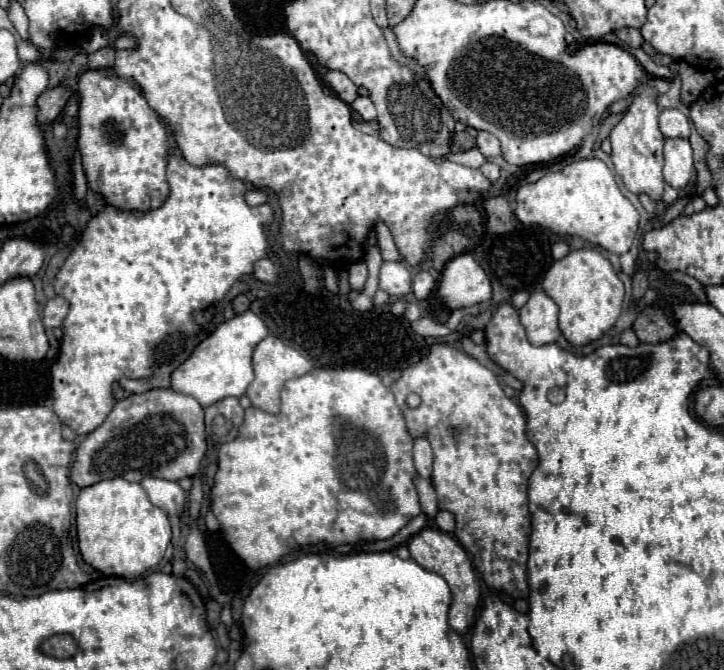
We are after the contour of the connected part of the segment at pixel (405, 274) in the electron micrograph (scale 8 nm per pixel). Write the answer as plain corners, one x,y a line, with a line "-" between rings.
383,261
379,269
379,287
391,297
403,297
411,291
411,273
401,261

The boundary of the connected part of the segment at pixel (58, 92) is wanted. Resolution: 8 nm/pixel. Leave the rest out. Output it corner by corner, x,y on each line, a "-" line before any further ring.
53,87
49,91
45,91
39,99
37,99
37,125
47,125
47,123
53,123
63,105
67,103
71,91
67,87

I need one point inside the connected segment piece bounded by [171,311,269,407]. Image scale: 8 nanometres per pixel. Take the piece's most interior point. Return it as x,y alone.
219,368

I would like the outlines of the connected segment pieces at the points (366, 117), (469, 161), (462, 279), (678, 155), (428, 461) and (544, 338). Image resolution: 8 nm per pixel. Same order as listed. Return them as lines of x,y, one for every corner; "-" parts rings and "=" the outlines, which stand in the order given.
357,97
357,99
351,103
351,107
363,117
363,121
373,121
373,119
377,117
375,105
371,103
369,97
=
477,147
467,149
467,151
459,151
459,153
447,153
445,159
467,165
467,167
481,167
485,163
485,157
481,155
481,151
=
471,253
453,257
441,271
441,279
435,289
437,301
449,309
463,309
491,299
491,283
481,265
=
665,139
663,179
673,189
687,187
693,171
693,153
687,139
=
421,435
421,437
415,439
415,445
413,445
413,459
415,459
415,467
417,467
417,471
419,471
425,479
431,479
433,451
431,451
429,439
427,439
425,435
=
535,291
531,299
519,309
521,325
527,331
527,339
533,345
545,345
555,343
561,335
557,325
557,305
551,297
547,297
543,291

